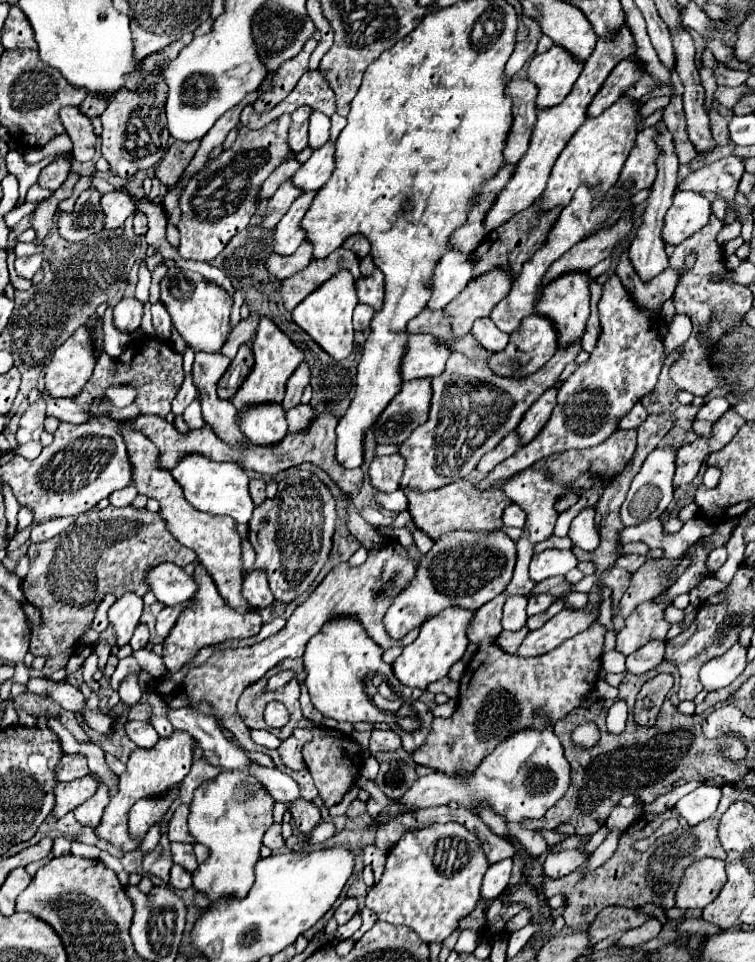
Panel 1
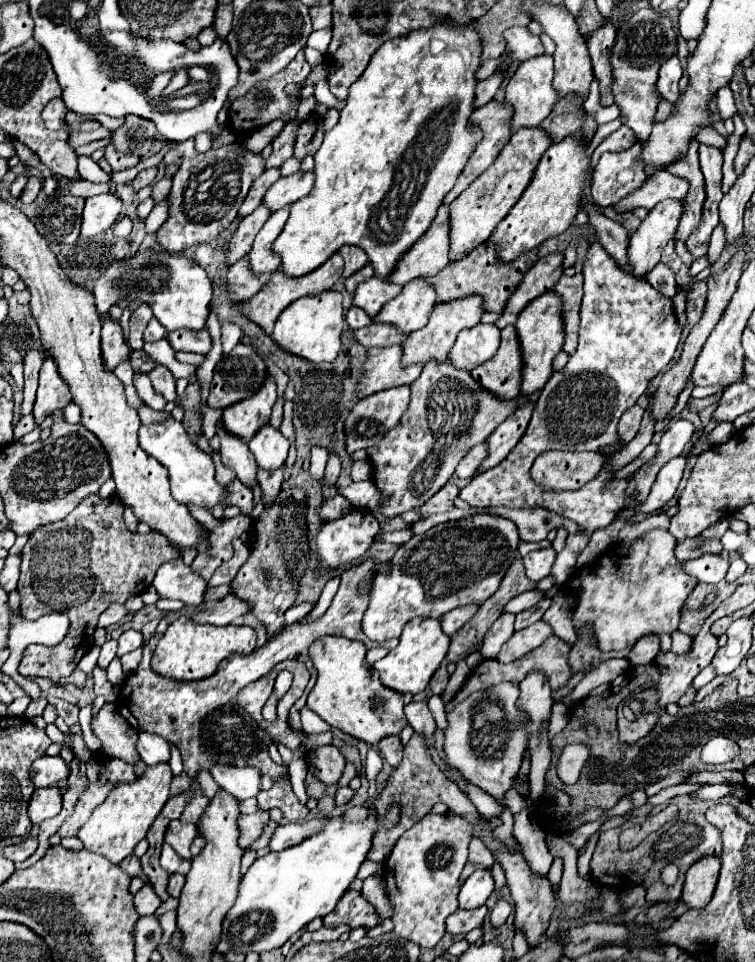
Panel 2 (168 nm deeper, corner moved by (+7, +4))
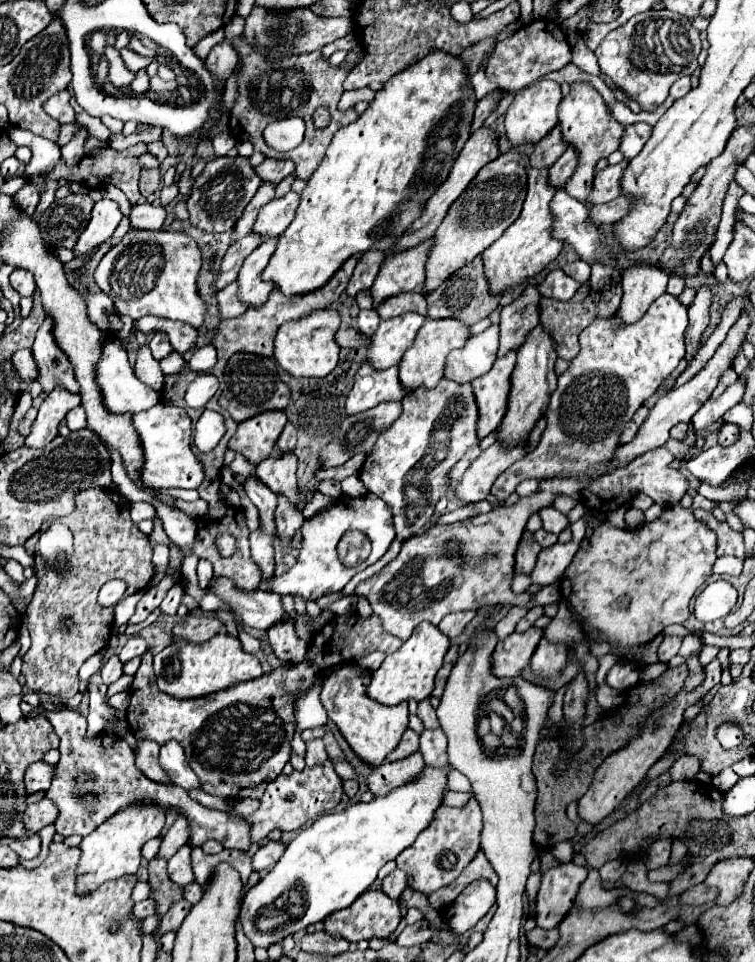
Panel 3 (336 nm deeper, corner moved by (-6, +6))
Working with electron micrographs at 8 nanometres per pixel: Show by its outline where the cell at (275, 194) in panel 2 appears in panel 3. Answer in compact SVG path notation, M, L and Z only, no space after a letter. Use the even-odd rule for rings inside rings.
M289 192L279 200L271 200L269 204L265 204L261 208L251 232L261 236L263 240L281 236L285 232L285 228L289 226L289 222L293 220L297 202L299 202L299 194L295 194L295 192Z

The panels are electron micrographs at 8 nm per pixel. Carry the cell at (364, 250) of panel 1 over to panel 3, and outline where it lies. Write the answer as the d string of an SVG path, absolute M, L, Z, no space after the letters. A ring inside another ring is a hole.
M377 250L365 252L363 258L361 258L361 262L357 264L357 268L353 272L353 278L351 278L351 282L349 282L349 286L347 286L345 292L355 298L359 292L371 290L373 280L377 278L383 260L385 260L385 256L381 252L377 252Z

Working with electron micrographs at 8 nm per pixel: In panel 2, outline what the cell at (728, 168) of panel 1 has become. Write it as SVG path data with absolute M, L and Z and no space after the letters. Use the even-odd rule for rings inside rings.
M662 170L652 180L646 180L642 188L638 188L636 192L632 192L630 196L626 196L614 206L618 212L634 210L638 206L644 206L650 210L652 206L656 206L666 198L684 198L686 192L688 192L688 182L684 178L672 176L670 172Z

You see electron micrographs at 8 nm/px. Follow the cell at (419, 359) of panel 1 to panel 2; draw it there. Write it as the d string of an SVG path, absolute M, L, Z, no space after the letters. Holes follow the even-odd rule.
M388 346L388 348L370 348L368 350L368 360L364 364L364 378L358 382L358 392L364 396L370 396L374 392L402 386L402 384L412 384L424 366L402 366L402 346Z

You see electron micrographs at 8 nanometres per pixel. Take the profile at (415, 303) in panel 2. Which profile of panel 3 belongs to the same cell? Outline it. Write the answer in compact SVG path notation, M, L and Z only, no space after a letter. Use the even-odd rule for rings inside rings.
M415 312L383 320L377 332L369 336L365 362L369 362L375 370L385 370L389 366L399 364L403 352L413 344L415 334L423 322L425 318Z

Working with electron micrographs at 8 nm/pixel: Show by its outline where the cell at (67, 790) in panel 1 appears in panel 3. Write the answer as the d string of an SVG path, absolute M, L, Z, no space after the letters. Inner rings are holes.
M43 798L41 802L27 806L23 818L25 818L25 830L35 834L43 826L49 826L49 824L55 822L55 818L57 818L57 806L53 806L51 800Z

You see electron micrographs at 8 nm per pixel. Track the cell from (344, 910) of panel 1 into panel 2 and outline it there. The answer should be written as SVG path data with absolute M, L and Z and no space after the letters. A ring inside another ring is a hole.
M348 890L344 892L344 896L340 898L340 904L336 906L336 910L332 910L328 916L324 916L324 926L338 926L338 924L350 924L352 928L358 926L376 926L378 924L378 914L374 910L374 906L370 906L360 892L356 890Z

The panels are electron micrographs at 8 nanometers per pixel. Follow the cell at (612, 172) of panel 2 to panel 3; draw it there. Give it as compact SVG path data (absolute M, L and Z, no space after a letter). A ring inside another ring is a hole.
M625 162L617 164L617 166L607 166L605 170L597 172L595 180L593 180L593 190L587 198L587 204L605 204L605 202L611 202L613 198L617 198L621 194L619 180L621 180L623 170L625 170Z

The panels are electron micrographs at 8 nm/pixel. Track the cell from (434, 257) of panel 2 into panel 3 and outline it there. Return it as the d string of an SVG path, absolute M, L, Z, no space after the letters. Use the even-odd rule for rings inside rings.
M427 240L415 248L393 254L383 262L379 276L371 288L373 308L381 304L385 298L391 298L393 294L403 294L413 290L421 292L425 282L423 266L425 266L431 244L433 240Z

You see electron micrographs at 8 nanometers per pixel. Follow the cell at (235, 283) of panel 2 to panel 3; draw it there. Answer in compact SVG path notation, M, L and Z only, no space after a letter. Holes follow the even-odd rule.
M231 282L227 288L219 290L217 302L219 302L219 318L221 320L241 316L247 310L247 306L237 300L237 282Z

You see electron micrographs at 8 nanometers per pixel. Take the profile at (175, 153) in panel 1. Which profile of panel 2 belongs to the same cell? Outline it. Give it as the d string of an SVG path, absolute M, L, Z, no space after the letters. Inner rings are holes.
M146 168L146 170L140 170L138 176L134 178L132 186L134 186L136 190L140 190L140 188L144 188L144 186L150 186L150 184L156 180L156 172L158 172L158 168Z

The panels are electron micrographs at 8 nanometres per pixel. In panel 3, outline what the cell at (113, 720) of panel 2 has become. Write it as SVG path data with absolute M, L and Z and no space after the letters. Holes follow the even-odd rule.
M151 740L137 742L137 768L153 782L173 784L159 764L159 744L157 742L151 742Z

